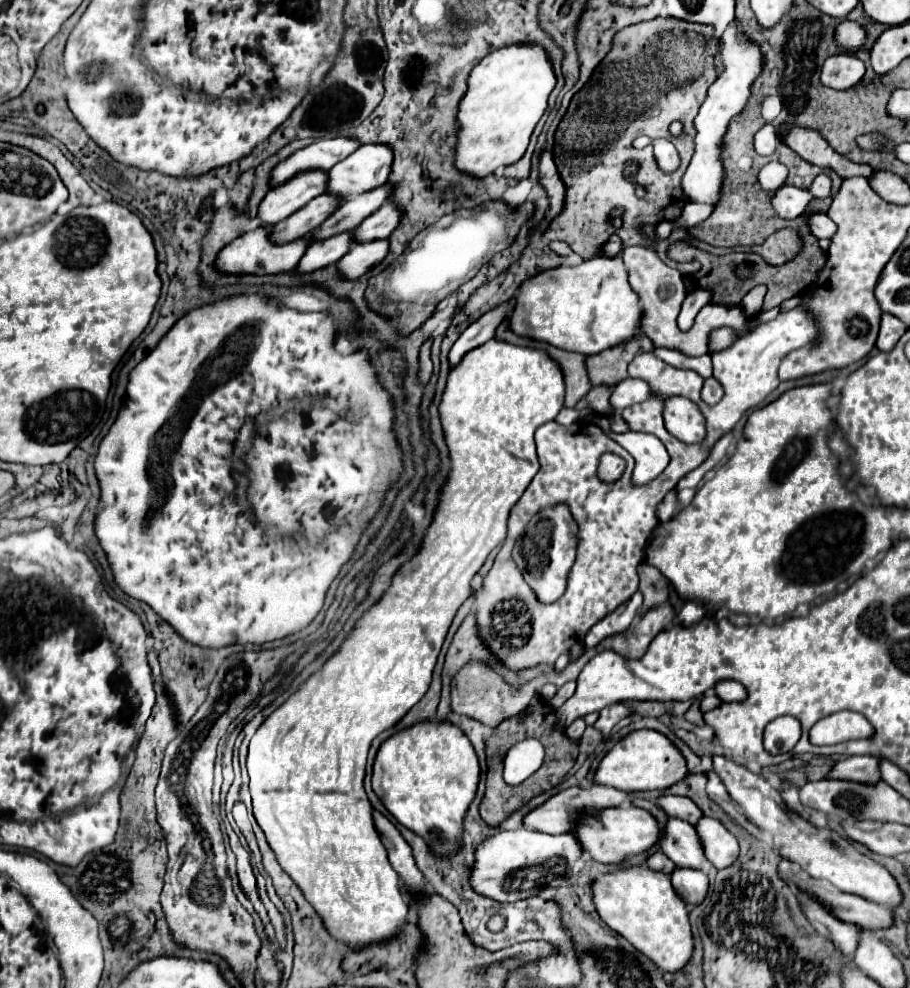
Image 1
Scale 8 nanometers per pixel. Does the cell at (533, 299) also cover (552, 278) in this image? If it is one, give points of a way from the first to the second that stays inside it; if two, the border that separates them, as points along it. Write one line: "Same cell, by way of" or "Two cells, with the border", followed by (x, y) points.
Same cell, by way of (542, 286)

